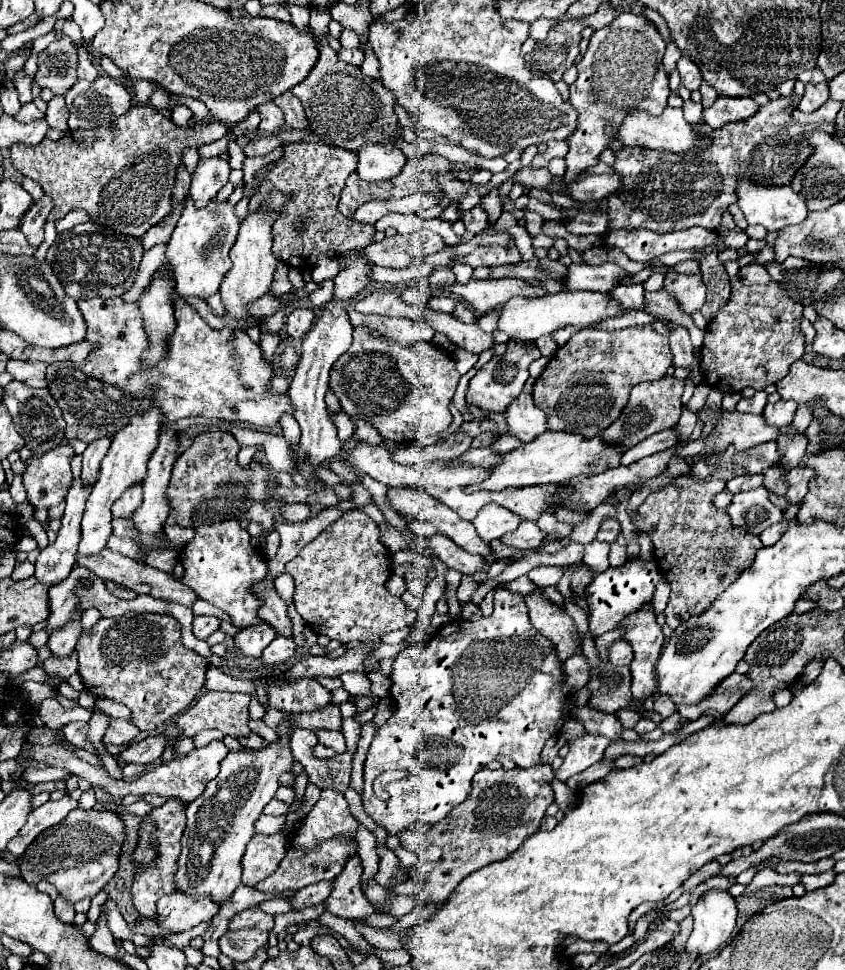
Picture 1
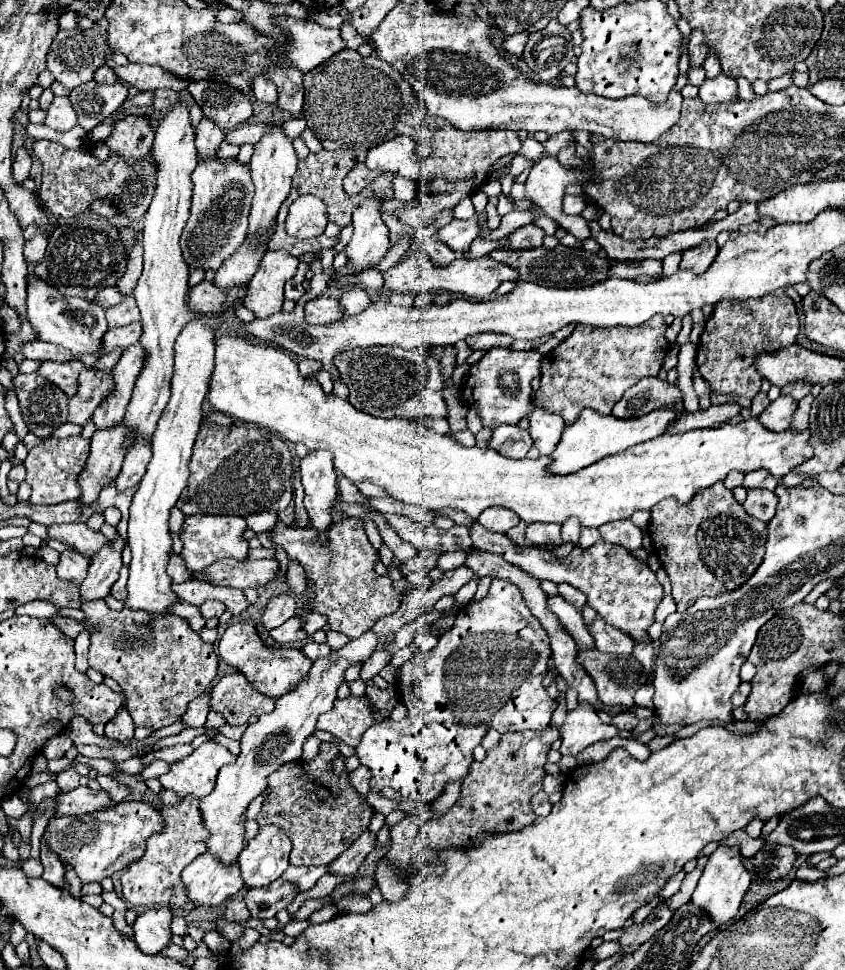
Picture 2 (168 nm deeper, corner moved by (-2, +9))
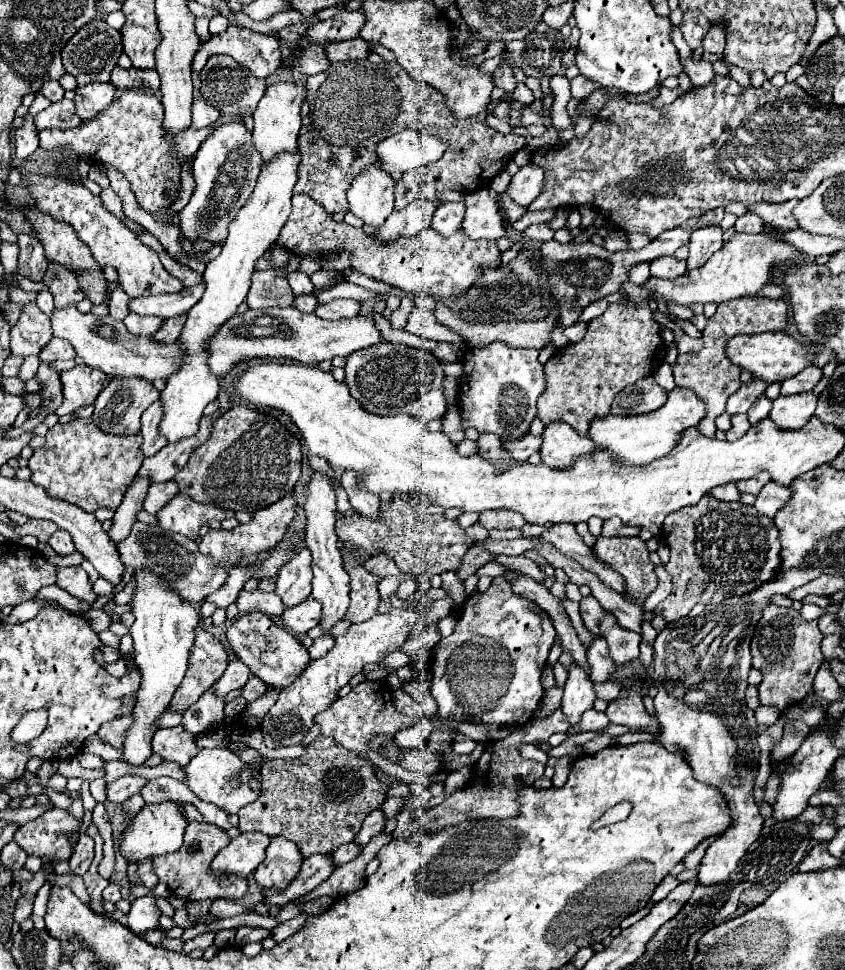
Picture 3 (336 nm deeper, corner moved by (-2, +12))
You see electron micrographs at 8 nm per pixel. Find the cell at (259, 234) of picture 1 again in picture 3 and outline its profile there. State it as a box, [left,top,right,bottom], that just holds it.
[254,82,308,162]

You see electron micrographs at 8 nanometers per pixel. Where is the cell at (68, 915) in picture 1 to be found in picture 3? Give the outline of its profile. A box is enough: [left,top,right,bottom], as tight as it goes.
[44,788,72,808]

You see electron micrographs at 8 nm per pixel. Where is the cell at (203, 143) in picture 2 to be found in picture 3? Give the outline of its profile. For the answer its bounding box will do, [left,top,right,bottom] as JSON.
[192,98,220,128]

